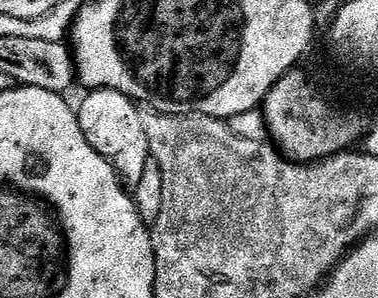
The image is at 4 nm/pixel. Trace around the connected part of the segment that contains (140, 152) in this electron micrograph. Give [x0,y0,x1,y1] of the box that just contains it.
[76,88,151,189]

